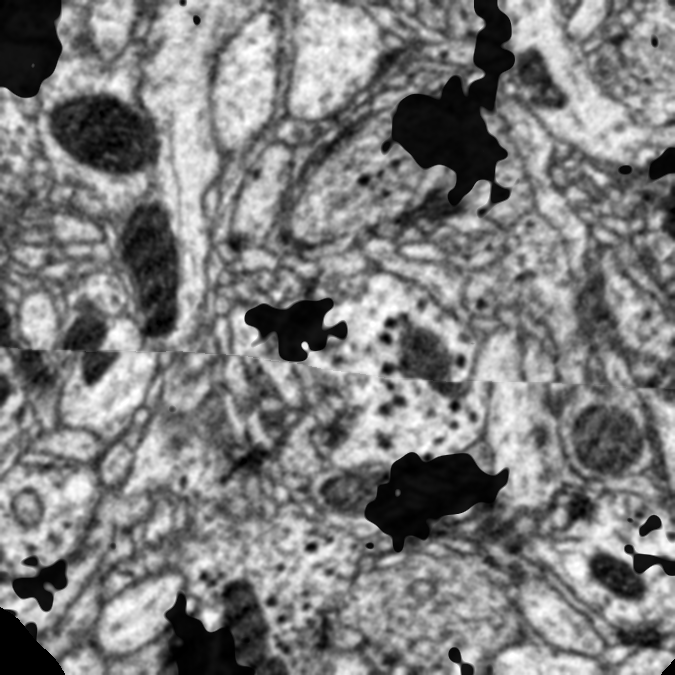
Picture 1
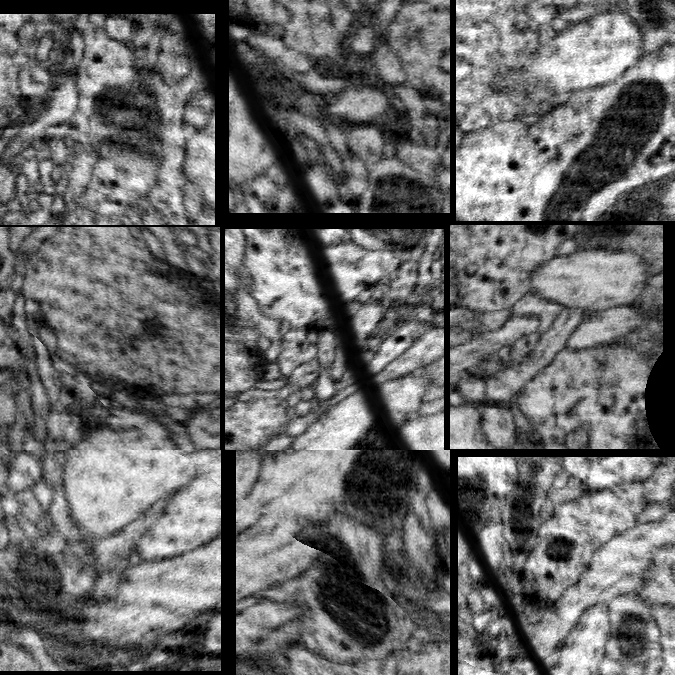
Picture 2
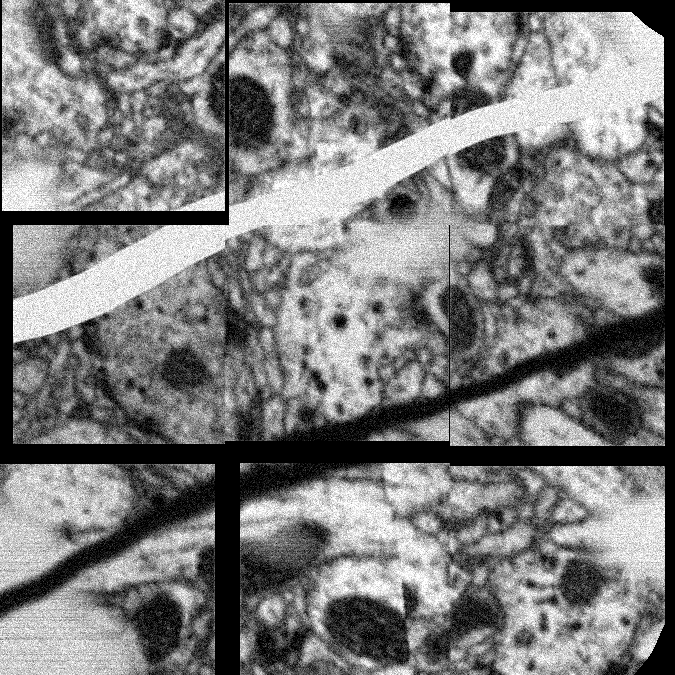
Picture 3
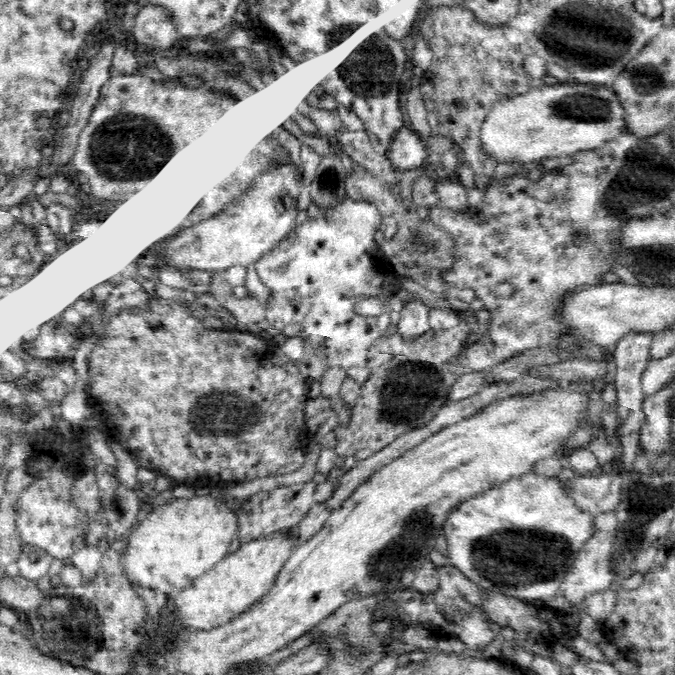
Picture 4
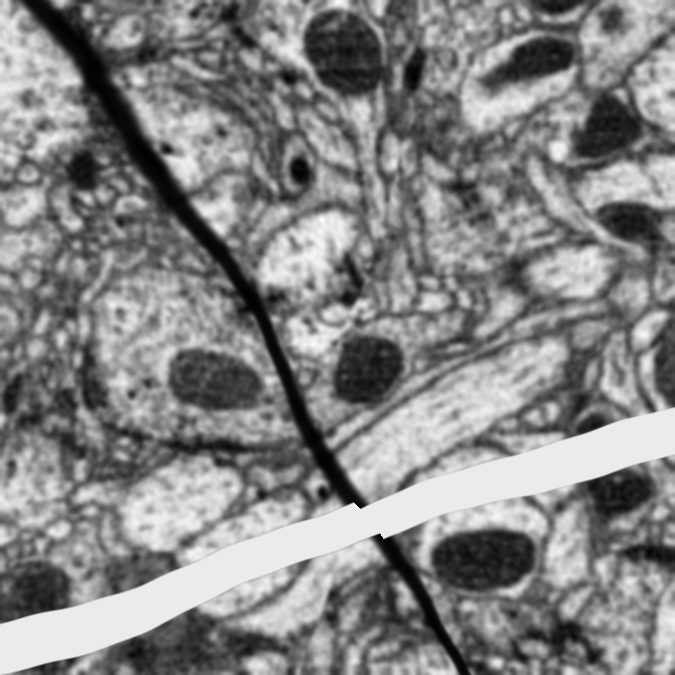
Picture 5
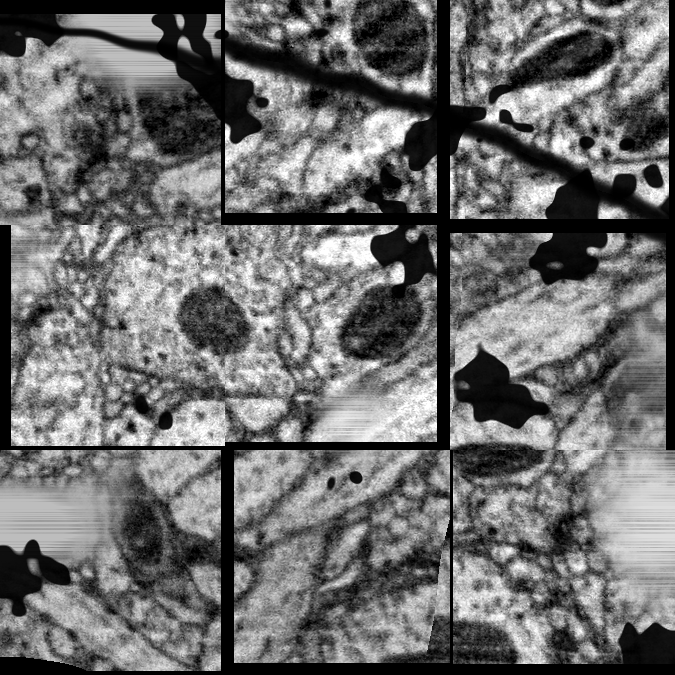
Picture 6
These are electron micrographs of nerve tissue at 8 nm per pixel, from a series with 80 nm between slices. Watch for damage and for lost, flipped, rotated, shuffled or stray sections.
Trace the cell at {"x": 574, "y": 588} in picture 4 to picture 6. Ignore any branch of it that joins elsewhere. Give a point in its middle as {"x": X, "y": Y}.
{"x": 585, "y": 442}

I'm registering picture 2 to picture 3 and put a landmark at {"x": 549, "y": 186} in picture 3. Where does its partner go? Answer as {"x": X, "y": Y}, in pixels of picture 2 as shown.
{"x": 412, "y": 14}

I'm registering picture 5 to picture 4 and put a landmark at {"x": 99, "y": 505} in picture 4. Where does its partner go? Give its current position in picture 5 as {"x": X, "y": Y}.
{"x": 75, "y": 473}

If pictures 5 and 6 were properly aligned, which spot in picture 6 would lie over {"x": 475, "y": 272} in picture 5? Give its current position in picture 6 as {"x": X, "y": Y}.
{"x": 514, "y": 190}

